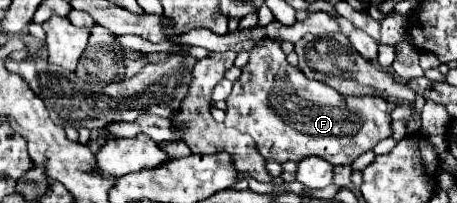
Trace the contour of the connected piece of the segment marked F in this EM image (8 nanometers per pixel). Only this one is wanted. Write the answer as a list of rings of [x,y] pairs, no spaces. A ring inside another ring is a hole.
[[[264,37],[254,49],[248,53],[248,63],[242,67],[242,75],[236,79],[232,93],[228,95],[226,103],[226,125],[242,129],[250,133],[258,145],[258,151],[264,159],[274,159],[278,163],[286,161],[300,161],[302,157],[322,157],[332,165],[350,165],[358,155],[370,151],[378,141],[392,135],[392,117],[394,103],[376,97],[376,95],[354,95],[350,97],[350,105],[346,97],[340,95],[336,89],[308,79],[298,67],[286,63],[286,55],[280,49],[280,43],[274,39]]]

